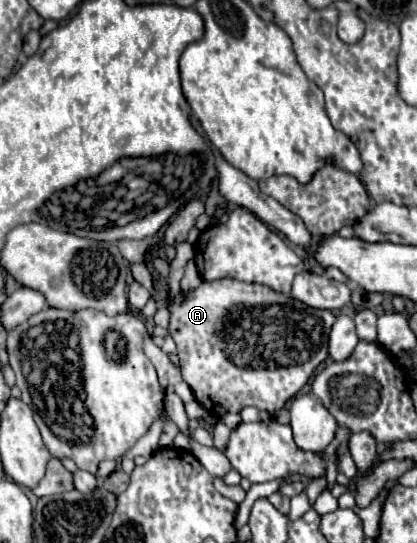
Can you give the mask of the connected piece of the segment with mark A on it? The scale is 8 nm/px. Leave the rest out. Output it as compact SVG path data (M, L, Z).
M230 278L202 282L194 292L178 294L174 298L174 304L170 306L170 314L172 314L170 334L178 346L182 378L192 388L202 408L206 408L216 418L224 416L226 412L240 412L246 406L256 406L266 412L280 410L292 396L298 394L300 388L304 388L304 384L310 380L314 370L328 358L328 334L332 324L336 322L336 316L330 310L308 308L306 304L292 300L286 294L278 294L270 290L268 286L246 284Z

